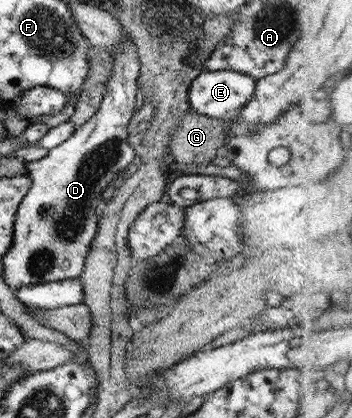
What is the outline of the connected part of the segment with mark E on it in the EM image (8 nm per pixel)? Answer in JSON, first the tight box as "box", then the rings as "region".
{"box":[188,70,255,118],"region":[[[231,70],[202,71],[188,87],[189,110],[208,118],[222,118],[250,101],[255,81]]]}

